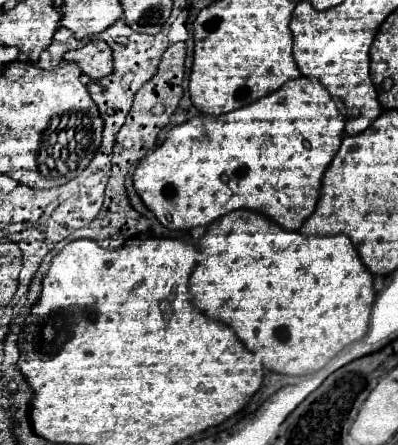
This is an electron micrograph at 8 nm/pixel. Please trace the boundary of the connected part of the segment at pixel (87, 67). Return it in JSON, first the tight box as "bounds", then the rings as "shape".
{"bounds":[64,41,112,79],"shape":[[[90,41],[82,49],[68,51],[64,61],[76,63],[90,79],[102,79],[112,73],[112,51],[104,41]]]}

